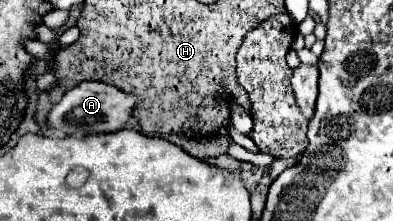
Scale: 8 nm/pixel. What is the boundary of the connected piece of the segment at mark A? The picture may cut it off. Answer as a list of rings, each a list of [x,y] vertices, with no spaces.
[[[81,81],[77,87],[63,93],[63,97],[51,107],[47,115],[47,127],[61,135],[91,135],[91,133],[113,133],[123,129],[131,119],[131,111],[137,99],[123,93],[121,89],[101,81]]]

